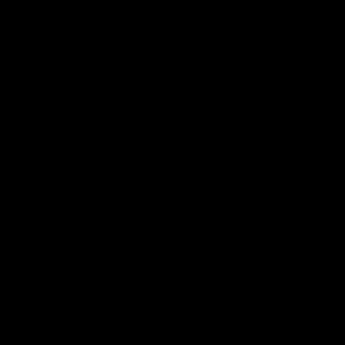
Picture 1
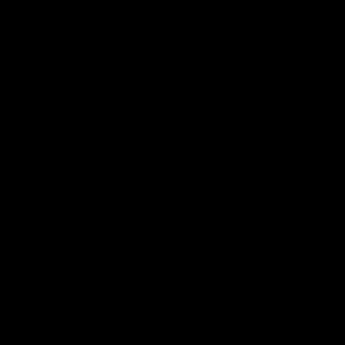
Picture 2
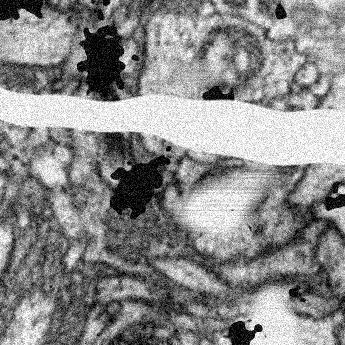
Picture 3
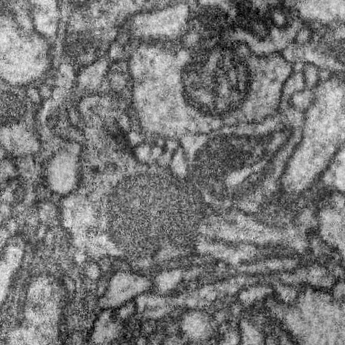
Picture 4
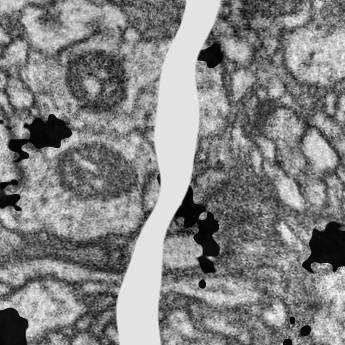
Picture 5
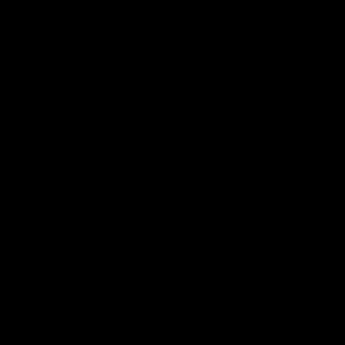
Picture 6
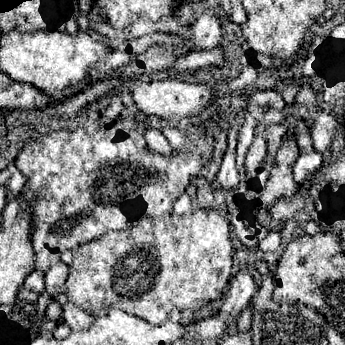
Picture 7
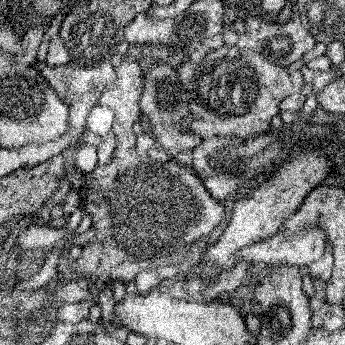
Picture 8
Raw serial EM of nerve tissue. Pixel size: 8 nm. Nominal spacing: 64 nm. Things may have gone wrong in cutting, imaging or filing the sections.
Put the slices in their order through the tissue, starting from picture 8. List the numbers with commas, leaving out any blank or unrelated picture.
8, 4, 3, 5, 7

